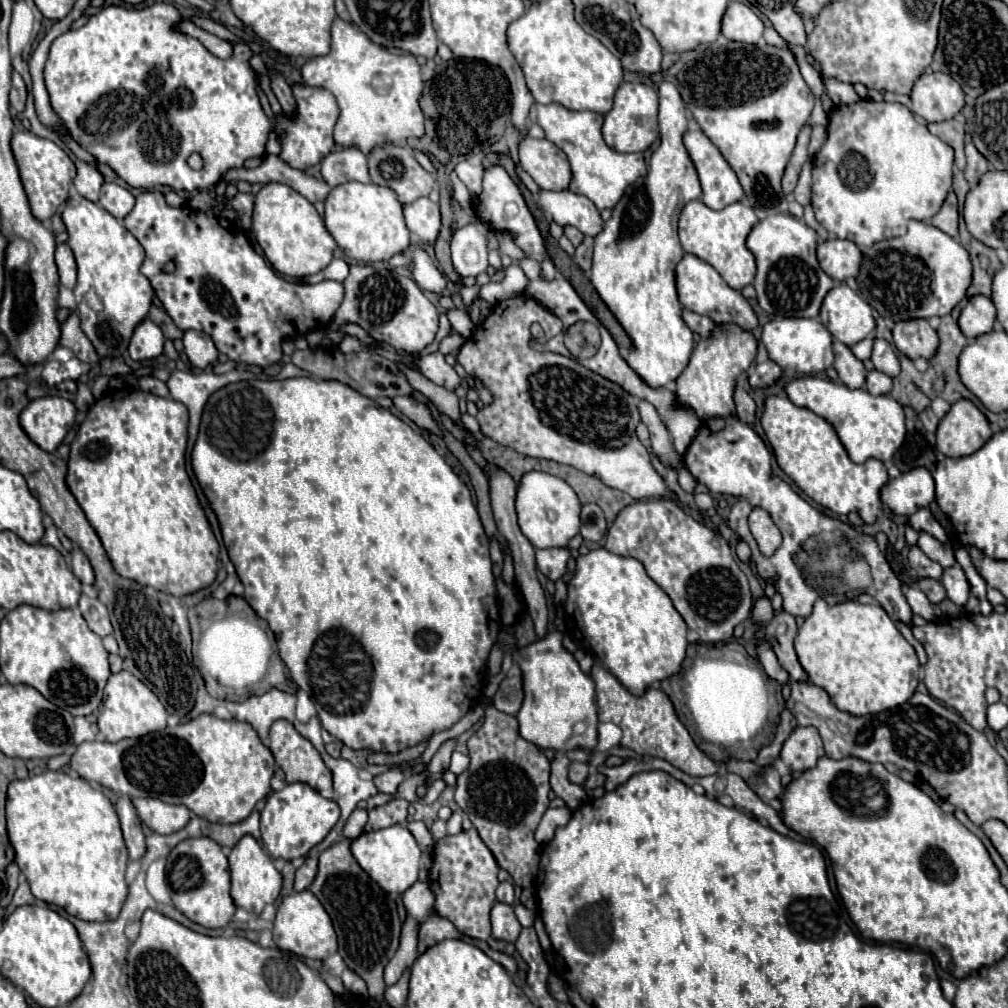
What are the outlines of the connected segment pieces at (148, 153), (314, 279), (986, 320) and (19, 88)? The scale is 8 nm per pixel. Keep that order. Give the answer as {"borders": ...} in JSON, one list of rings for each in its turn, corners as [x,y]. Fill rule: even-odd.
{"borders":[[[[153,4],[147,8],[125,8],[125,6],[109,6],[103,8],[101,12],[89,16],[89,20],[77,28],[77,30],[67,30],[65,34],[57,36],[51,44],[49,50],[49,58],[45,62],[45,86],[49,92],[49,98],[53,102],[53,110],[57,112],[57,116],[63,120],[63,126],[69,128],[69,134],[73,136],[75,142],[81,144],[81,148],[85,148],[89,154],[95,156],[97,162],[107,164],[111,170],[117,172],[119,178],[123,178],[129,186],[133,188],[143,188],[143,190],[151,190],[157,186],[169,186],[175,192],[185,190],[185,192],[193,192],[193,190],[205,190],[215,186],[229,168],[241,168],[243,160],[247,158],[263,158],[265,156],[265,146],[267,146],[267,132],[271,130],[273,124],[269,122],[269,118],[263,114],[265,118],[265,126],[259,124],[259,120],[249,120],[249,110],[251,106],[259,112],[261,116],[261,102],[259,102],[259,74],[255,72],[255,68],[249,64],[249,58],[255,54],[249,44],[245,42],[235,42],[233,44],[233,56],[227,60],[221,60],[217,56],[213,56],[199,40],[179,34],[173,30],[173,22],[177,22],[177,8],[171,4]],[[191,152],[199,152],[203,158],[203,170],[191,170],[187,166],[187,156]]],[[[333,260],[325,270],[317,272],[317,274],[311,274],[305,280],[309,284],[317,284],[321,280],[337,280],[337,282],[343,282],[347,276],[349,276],[349,264],[345,260]]],[[[973,296],[969,298],[969,304],[963,308],[959,316],[959,328],[967,338],[975,340],[981,334],[993,332],[995,316],[997,316],[997,310],[991,298]]],[[[13,72],[13,86],[11,86],[11,94],[9,94],[13,112],[21,112],[25,108],[25,96],[27,96],[27,90],[25,90],[23,80],[21,80],[19,72]]]]}

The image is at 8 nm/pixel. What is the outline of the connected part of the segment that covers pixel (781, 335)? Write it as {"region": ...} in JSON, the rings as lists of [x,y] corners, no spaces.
{"region":[[[783,318],[771,320],[763,326],[761,336],[767,354],[773,362],[777,362],[783,370],[793,368],[799,374],[815,374],[833,366],[833,350],[831,350],[831,334],[829,330],[813,318]]]}

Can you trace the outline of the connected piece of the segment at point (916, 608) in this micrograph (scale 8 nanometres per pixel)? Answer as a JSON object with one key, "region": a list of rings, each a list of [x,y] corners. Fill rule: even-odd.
{"region":[[[905,586],[905,588],[903,588],[903,594],[905,594],[905,598],[907,598],[907,602],[909,602],[911,610],[913,610],[913,614],[923,616],[925,620],[933,620],[933,618],[935,618],[933,608],[931,608],[931,602],[927,600],[927,596],[925,596],[921,590]]]}

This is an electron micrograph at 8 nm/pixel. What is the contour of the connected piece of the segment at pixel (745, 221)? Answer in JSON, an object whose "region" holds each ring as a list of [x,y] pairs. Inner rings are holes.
{"region":[[[693,200],[683,208],[681,218],[679,218],[681,246],[687,254],[693,254],[705,260],[707,264],[711,264],[731,288],[741,290],[753,282],[755,270],[757,270],[755,256],[745,246],[745,240],[757,222],[759,218],[755,210],[751,206],[745,206],[743,202],[729,204],[723,210],[711,210],[701,200]]]}

